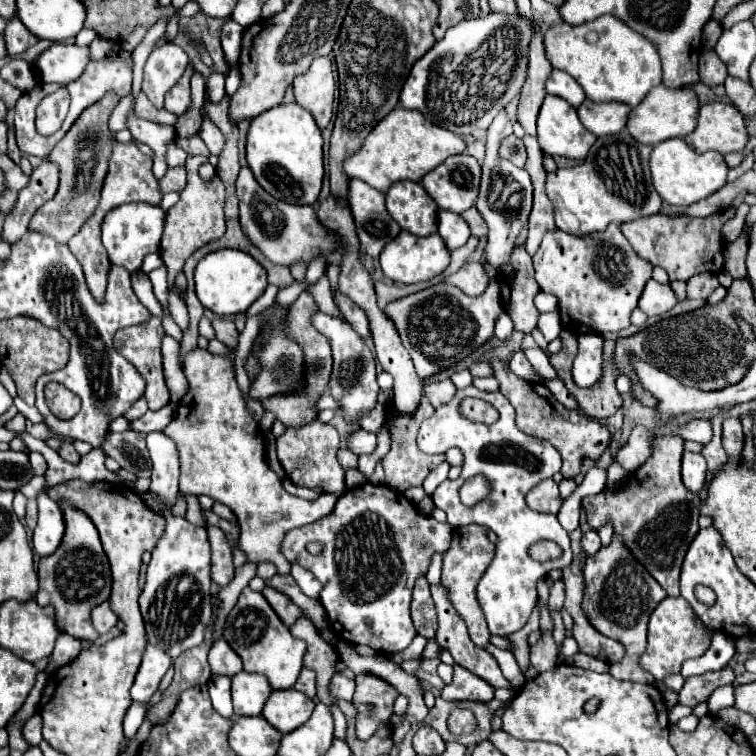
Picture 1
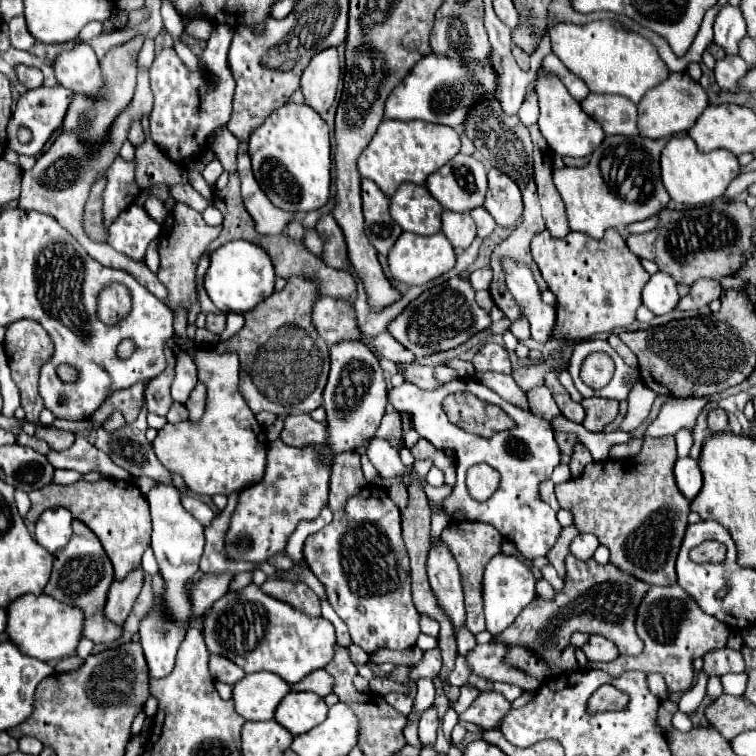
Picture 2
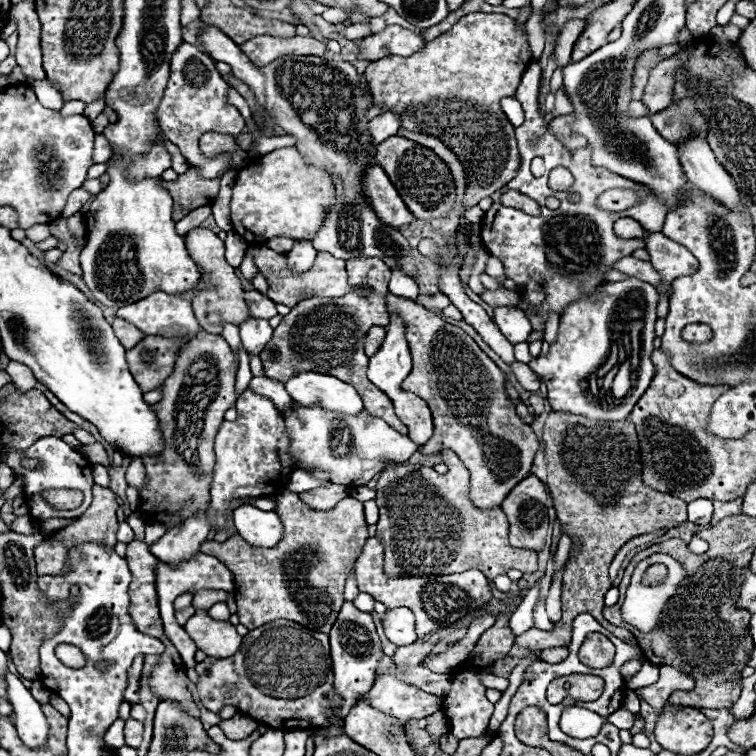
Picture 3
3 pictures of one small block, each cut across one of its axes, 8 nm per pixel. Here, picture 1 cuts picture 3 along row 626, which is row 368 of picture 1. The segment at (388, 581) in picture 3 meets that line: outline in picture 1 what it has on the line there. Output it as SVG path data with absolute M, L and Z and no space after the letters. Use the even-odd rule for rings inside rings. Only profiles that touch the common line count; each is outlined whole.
M492 280L486 292L476 298L444 282L390 302L384 312L394 322L404 348L414 360L418 376L424 380L440 370L456 366L456 362L484 344L494 334L494 324L498 314L502 312L502 306L496 280Z

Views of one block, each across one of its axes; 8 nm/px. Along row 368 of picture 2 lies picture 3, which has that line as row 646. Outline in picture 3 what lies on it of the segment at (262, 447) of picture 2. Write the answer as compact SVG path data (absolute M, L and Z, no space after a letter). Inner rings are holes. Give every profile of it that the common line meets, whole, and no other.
M196 610L196 614L184 624L184 630L190 634L196 646L212 658L232 656L242 642L242 636L238 636L230 622L210 618L206 610Z

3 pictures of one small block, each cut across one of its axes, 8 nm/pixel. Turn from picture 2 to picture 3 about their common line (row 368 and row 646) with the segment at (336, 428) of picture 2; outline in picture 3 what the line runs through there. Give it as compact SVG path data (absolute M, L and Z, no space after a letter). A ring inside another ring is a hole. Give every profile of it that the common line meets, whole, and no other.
M344 602L344 610L340 610L338 620L334 622L334 628L330 630L330 658L332 658L332 672L334 672L334 694L340 696L340 704L336 708L330 708L326 716L330 716L330 726L322 726L316 730L316 734L322 736L342 736L344 728L342 722L348 716L350 708L362 700L372 688L374 674L378 670L380 658L384 656L380 638L376 634L376 626L372 620L372 614L360 612L354 608L352 602Z

